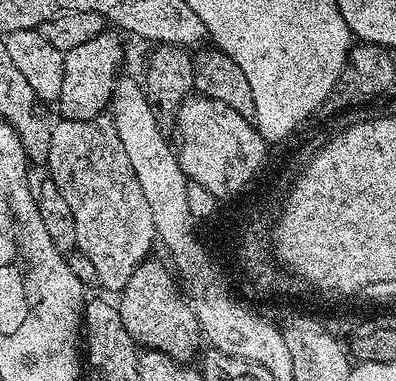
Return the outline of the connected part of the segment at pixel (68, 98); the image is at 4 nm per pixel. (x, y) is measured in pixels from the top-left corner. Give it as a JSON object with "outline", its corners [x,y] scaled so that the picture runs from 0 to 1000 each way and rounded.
{"outline":[[[265,81],[162,142],[164,192],[157,197],[157,234],[146,262],[149,304],[159,315],[235,318],[275,283],[283,239],[313,168],[318,118],[316,110],[303,110],[301,94],[306,97],[301,84]]]}

